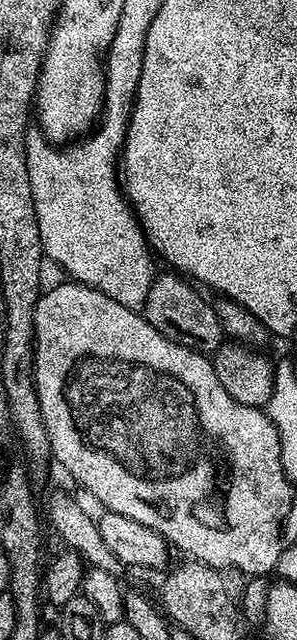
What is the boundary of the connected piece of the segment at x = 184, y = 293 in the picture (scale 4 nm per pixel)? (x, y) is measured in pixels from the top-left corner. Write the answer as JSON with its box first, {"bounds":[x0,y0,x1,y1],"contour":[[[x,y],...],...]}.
{"bounds":[141,273,225,352],"contour":[[[179,273],[167,274],[171,275],[156,274],[152,278],[149,297],[141,308],[143,318],[149,321],[149,325],[153,325],[153,329],[157,329],[157,333],[169,337],[175,343],[194,351],[215,352],[223,346],[225,336],[221,329],[221,321],[217,321],[212,300],[202,299],[199,296],[200,288],[190,278]]]}

